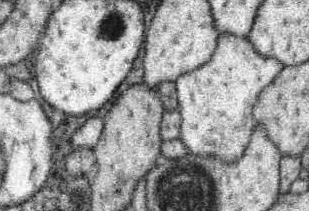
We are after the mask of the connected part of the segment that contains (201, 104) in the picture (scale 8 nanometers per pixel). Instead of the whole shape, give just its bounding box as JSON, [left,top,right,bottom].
[175,33,283,164]

